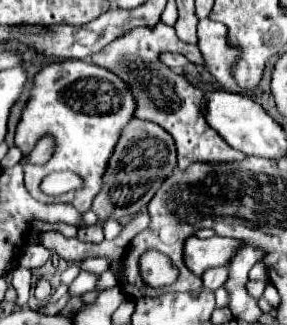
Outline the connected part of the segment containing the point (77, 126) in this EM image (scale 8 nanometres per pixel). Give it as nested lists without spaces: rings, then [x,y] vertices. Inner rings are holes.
[[[70,59],[64,63],[52,63],[42,69],[34,79],[30,103],[26,105],[16,127],[16,145],[22,149],[22,153],[30,153],[30,149],[34,149],[34,141],[38,141],[42,133],[54,133],[54,137],[58,137],[58,153],[54,153],[54,159],[50,159],[42,169],[26,165],[24,181],[28,193],[42,203],[62,201],[72,203],[80,213],[90,211],[94,197],[102,189],[102,177],[108,169],[114,147],[122,137],[124,127],[134,117],[134,111],[136,99],[130,91],[130,85],[104,67]],[[52,171],[78,173],[84,179],[84,189],[56,197],[44,195],[40,191],[40,183]]]

